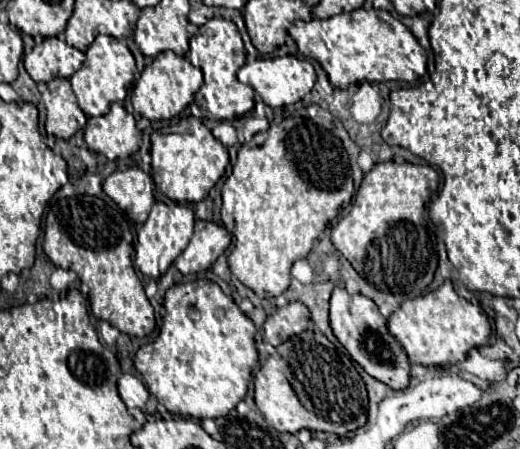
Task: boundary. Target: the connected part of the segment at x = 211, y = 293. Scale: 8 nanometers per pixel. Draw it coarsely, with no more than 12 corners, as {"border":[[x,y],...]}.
{"border":[[203,278],[165,294],[135,368],[171,414],[227,416],[255,324]]}

